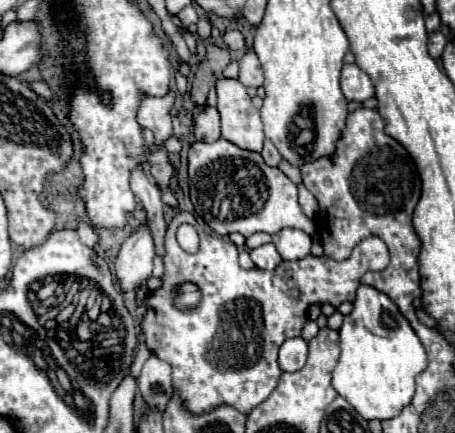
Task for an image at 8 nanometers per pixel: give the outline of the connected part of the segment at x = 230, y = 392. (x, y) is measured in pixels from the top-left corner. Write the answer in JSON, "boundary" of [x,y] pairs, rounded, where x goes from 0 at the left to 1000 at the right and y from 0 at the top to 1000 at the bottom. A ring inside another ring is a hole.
{"boundary":[[[389,485],[376,517],[367,522],[363,540],[363,633],[354,637],[354,665],[319,679],[314,702],[319,702],[319,725],[310,739],[310,767],[319,776],[319,799],[327,804],[332,818],[345,827],[371,836],[380,845],[380,891],[398,905],[398,919],[407,938],[424,956],[442,956],[451,947],[468,947],[468,938],[481,933],[503,933],[538,956],[547,956],[556,942],[565,942],[574,928],[582,928],[596,905],[609,896],[613,873],[618,873],[618,850],[609,841],[609,813],[613,799],[644,776],[662,776],[662,762],[675,744],[675,716],[697,702],[727,702],[745,707],[749,697],[776,697],[789,642],[815,619],[846,619],[855,610],[855,577],[846,559],[829,545],[811,545],[793,554],[771,591],[754,605],[741,605],[723,591],[688,591],[675,587],[662,600],[626,600],[609,624],[587,628],[587,624],[534,624],[521,605],[521,573],[503,554],[486,554],[477,545],[459,545],[424,503],[424,494]],[[415,513],[433,527],[442,545],[442,573],[433,587],[411,587],[398,577],[398,568],[385,554],[389,522]],[[420,647],[446,670],[446,711],[429,721],[429,730],[411,730],[380,711],[376,702],[376,670],[393,656]]]}

